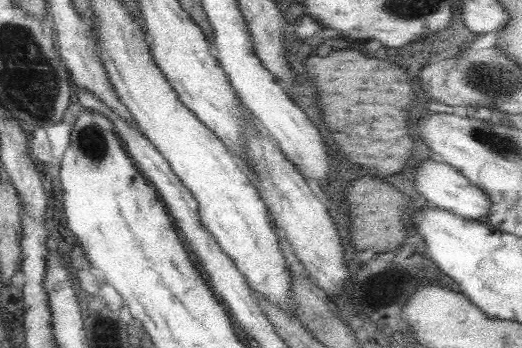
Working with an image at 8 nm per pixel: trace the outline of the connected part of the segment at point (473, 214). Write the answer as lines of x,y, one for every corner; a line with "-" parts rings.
431,159
417,161
417,166
412,166
415,176
413,176
413,189
417,194
425,198
427,207
439,208
464,218
465,220
480,221
489,214
489,197
485,191
469,182
459,171
452,166
435,162

